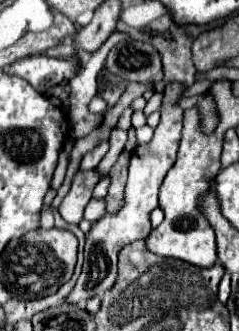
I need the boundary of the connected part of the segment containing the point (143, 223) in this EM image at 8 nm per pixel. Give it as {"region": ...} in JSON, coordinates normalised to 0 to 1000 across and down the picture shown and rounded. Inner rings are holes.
{"region":[[[715,251],[715,257],[690,263],[690,299],[682,299],[682,323],[674,323],[674,372],[657,378],[649,408],[623,432],[573,444],[548,468],[540,547],[531,547],[531,565],[523,565],[523,619],[490,650],[448,644],[431,662],[389,674],[381,698],[364,704],[347,819],[322,843],[314,873],[272,903],[280,915],[339,915],[339,909],[364,909],[381,897],[414,897],[448,873],[464,873],[464,861],[490,843],[490,764],[523,740],[540,740],[573,722],[607,722],[632,704],[623,650],[657,625],[665,565],[674,565],[699,517],[724,505],[732,474],[741,474],[741,450],[749,450],[757,384],[766,384],[757,378],[766,329],[749,329],[732,311],[757,299],[766,275],[774,275],[774,257],[741,257],[741,251]]]}

